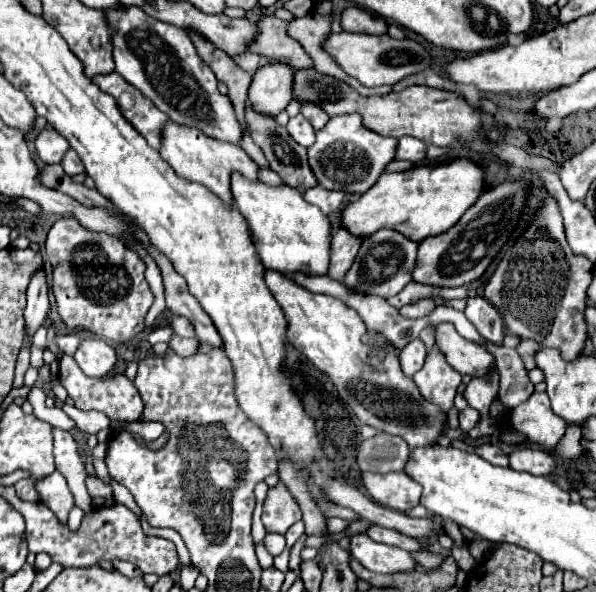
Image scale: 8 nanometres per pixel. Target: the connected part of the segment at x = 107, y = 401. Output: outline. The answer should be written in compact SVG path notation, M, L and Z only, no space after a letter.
M63 356L59 360L59 382L69 392L69 398L75 400L75 406L79 410L97 410L107 414L111 420L127 420L127 422L135 422L143 414L143 400L139 396L139 390L125 374L89 378L81 372L81 368L75 364L71 356Z

